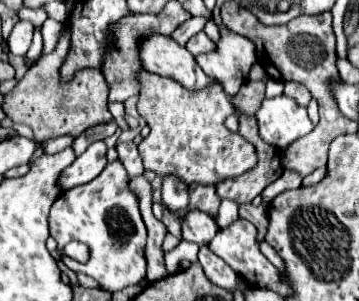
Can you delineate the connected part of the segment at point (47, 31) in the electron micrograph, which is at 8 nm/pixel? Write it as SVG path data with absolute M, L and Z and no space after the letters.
M48 18L44 22L41 27L41 33L43 38L42 54L48 54L54 51L54 48L56 48L56 44L58 43L62 28L62 23L52 18Z

